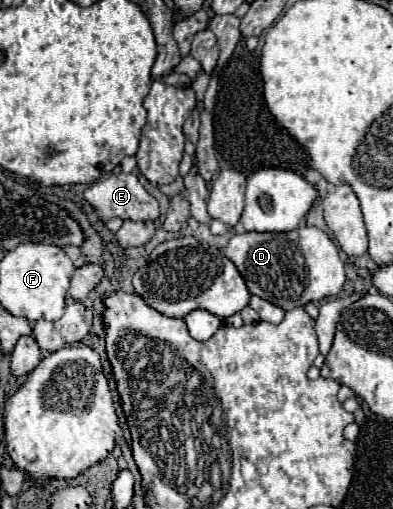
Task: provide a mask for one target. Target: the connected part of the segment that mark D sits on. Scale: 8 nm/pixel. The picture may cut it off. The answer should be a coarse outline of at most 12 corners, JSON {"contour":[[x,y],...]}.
{"contour":[[322,229],[234,235],[224,255],[284,311],[346,281]]}

